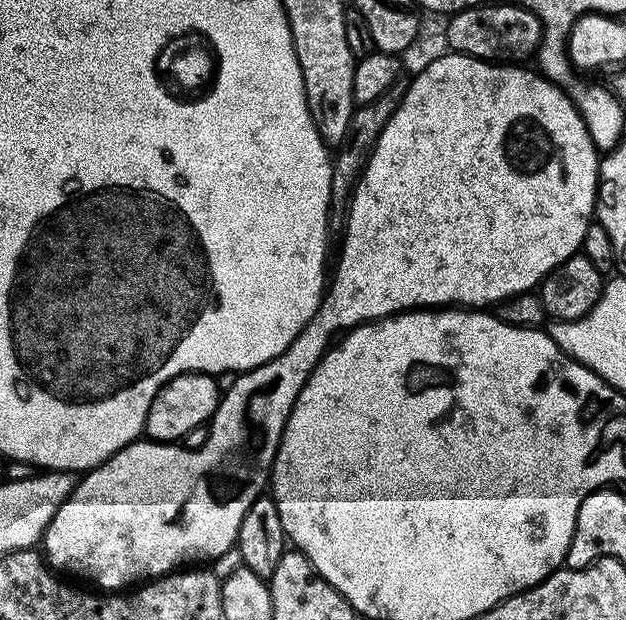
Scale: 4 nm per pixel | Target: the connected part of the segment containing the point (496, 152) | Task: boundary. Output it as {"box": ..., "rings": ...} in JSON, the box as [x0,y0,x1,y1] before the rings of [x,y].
{"box":[44,53,600,593],"rings":[[[446,53],[443,59],[438,59],[435,63],[430,63],[418,75],[418,80],[415,78],[411,82],[408,93],[404,97],[404,101],[400,105],[400,109],[396,109],[396,117],[392,117],[392,121],[388,125],[388,129],[384,129],[384,133],[380,137],[380,141],[376,145],[376,149],[372,153],[372,157],[366,166],[366,172],[362,174],[362,179],[359,181],[357,187],[354,188],[354,195],[350,198],[350,210],[345,216],[346,222],[346,240],[342,243],[342,256],[338,259],[338,268],[333,268],[332,282],[329,284],[328,290],[325,292],[322,300],[322,305],[319,307],[316,317],[312,317],[312,321],[300,333],[300,337],[296,337],[296,341],[292,341],[292,345],[280,357],[276,357],[272,361],[268,361],[268,365],[260,365],[255,371],[248,371],[237,376],[238,379],[230,387],[230,392],[227,390],[223,394],[221,403],[218,404],[218,412],[214,414],[214,418],[210,420],[208,426],[210,428],[210,436],[205,445],[190,451],[184,445],[171,445],[169,443],[156,443],[153,441],[139,441],[133,443],[130,447],[125,447],[119,455],[114,455],[108,463],[103,463],[101,467],[95,467],[93,471],[89,472],[79,482],[78,487],[71,494],[66,504],[56,513],[55,519],[52,521],[50,527],[47,529],[44,546],[44,558],[47,563],[55,572],[63,573],[67,571],[70,575],[79,575],[82,579],[87,579],[90,583],[95,583],[95,588],[101,589],[106,593],[122,593],[127,589],[133,588],[135,585],[145,585],[155,579],[162,579],[166,575],[173,575],[179,569],[189,568],[191,565],[206,565],[211,561],[215,561],[230,550],[237,548],[238,538],[240,537],[240,525],[244,525],[244,517],[248,517],[248,509],[252,509],[252,505],[257,499],[263,498],[265,489],[267,490],[268,484],[272,479],[272,472],[274,470],[274,462],[278,456],[278,447],[282,444],[282,438],[286,432],[286,426],[290,420],[292,409],[296,405],[296,401],[300,397],[300,393],[304,389],[304,385],[312,377],[312,373],[318,368],[318,362],[321,361],[322,356],[326,354],[328,348],[331,346],[333,335],[341,336],[343,333],[349,333],[355,327],[362,327],[366,323],[376,323],[379,319],[391,319],[394,315],[405,315],[407,311],[425,311],[427,309],[494,309],[499,305],[508,302],[510,299],[515,299],[521,295],[529,295],[537,292],[541,288],[542,282],[551,275],[560,265],[564,265],[564,261],[568,261],[572,256],[579,254],[584,245],[584,237],[588,237],[588,229],[595,222],[596,208],[598,206],[598,169],[600,166],[600,152],[596,144],[592,141],[592,137],[588,133],[588,125],[584,125],[584,121],[580,117],[580,113],[576,109],[574,102],[566,96],[566,92],[561,87],[556,86],[554,83],[549,83],[543,79],[537,70],[525,71],[527,68],[522,65],[495,65],[493,62],[484,59],[473,59],[467,55],[456,55],[453,53]]]}

